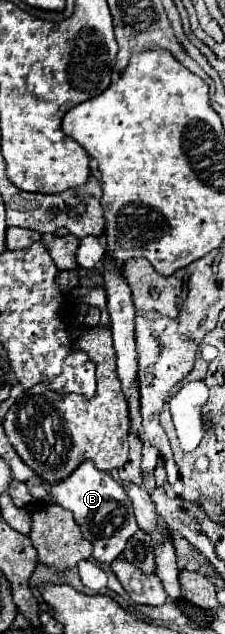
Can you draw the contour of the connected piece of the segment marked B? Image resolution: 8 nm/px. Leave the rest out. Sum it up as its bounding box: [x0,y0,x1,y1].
[42,461,138,565]

